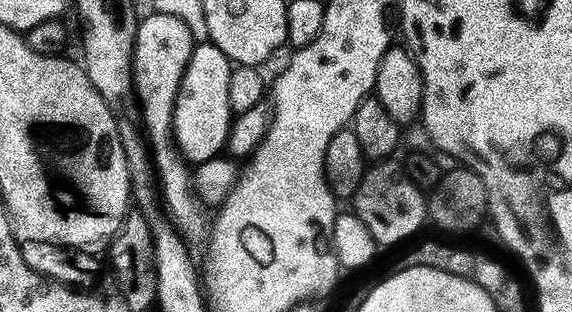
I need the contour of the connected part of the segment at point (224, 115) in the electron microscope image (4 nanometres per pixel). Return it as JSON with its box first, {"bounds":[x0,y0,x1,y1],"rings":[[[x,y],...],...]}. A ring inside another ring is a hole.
{"bounds":[173,41,231,164],"rings":[[[207,41],[194,45],[173,109],[173,140],[186,163],[196,164],[218,157],[229,140],[231,111],[227,100],[227,80],[231,63],[218,46]]]}

